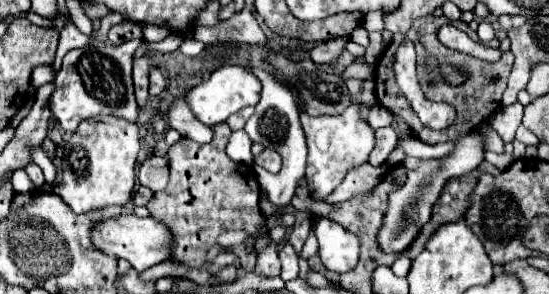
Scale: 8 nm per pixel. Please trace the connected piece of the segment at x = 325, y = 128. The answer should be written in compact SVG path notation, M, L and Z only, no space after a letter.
M371 78L363 80L361 92L351 96L351 104L347 110L343 110L337 116L309 116L309 114L301 114L301 126L307 138L307 148L309 148L309 156L307 156L307 182L309 182L309 190L313 194L313 198L321 200L327 194L331 194L345 178L345 174L349 172L349 168L359 166L363 162L367 162L367 156L371 154L371 150L375 148L375 130L361 118L359 108L361 106L373 106L377 104L377 96L375 96L375 84Z

